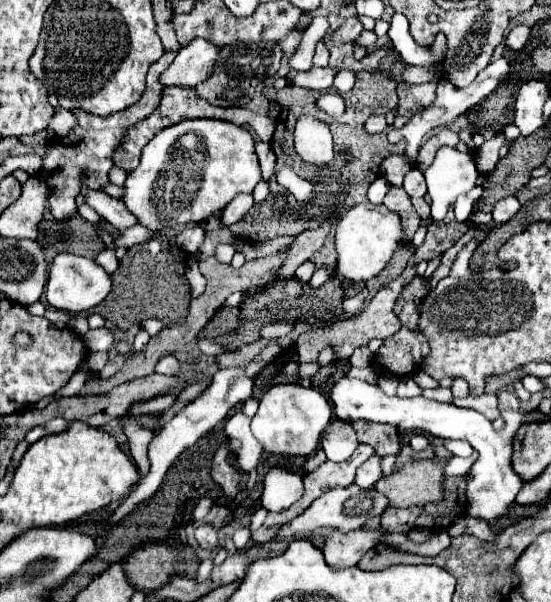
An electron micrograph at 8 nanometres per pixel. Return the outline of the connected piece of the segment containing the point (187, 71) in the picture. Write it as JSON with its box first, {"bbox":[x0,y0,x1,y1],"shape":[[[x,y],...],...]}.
{"bbox":[161,38,221,86],"shape":[[[195,38],[179,50],[173,64],[161,74],[165,86],[197,86],[205,82],[215,68],[215,60],[221,52],[221,46]]]}

